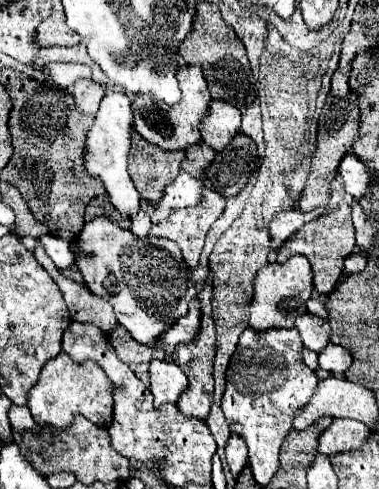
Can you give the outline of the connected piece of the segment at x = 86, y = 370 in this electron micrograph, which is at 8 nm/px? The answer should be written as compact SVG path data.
M66 353L50 359L40 373L38 383L30 389L28 409L38 425L52 425L56 429L68 429L74 423L74 415L82 415L94 421L98 427L108 429L114 409L114 383L94 361L74 363Z

